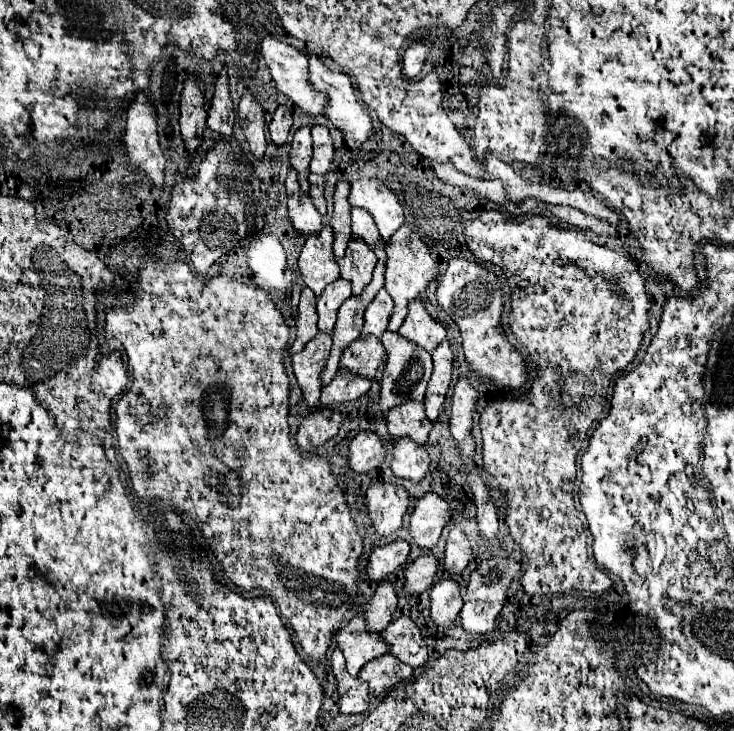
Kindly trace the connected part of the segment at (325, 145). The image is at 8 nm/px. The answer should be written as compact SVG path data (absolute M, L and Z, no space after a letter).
M313 126L313 158L311 158L311 172L315 174L325 174L329 170L329 164L335 154L335 146L329 134L329 128L325 126Z

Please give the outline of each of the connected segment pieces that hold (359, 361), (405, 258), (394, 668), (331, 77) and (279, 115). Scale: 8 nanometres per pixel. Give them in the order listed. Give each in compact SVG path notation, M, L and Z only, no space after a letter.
M365 336L357 338L349 344L347 350L343 350L341 356L341 368L347 368L349 372L355 372L359 376L373 378L377 368L387 360L387 352L379 338Z
M401 226L391 236L391 240L385 244L385 250L387 250L385 290L389 292L389 296L395 302L395 308L393 308L393 314L391 314L391 320L389 320L389 330L397 330L407 316L407 304L411 300L415 300L421 292L425 292L429 282L439 276L439 264L431 256L431 248L409 226Z
M391 654L379 656L375 660L371 660L361 672L359 678L369 682L369 690L371 696L381 696L387 688L393 688L399 682L409 680L413 674L413 668L403 664L401 660L397 660Z
M303 50L305 56L309 58L309 82L313 86L313 90L325 94L325 116L331 120L333 126L341 128L345 132L345 138L347 140L357 140L357 142L365 142L371 132L373 132L373 124L371 124L371 118L367 114L367 110L363 108L361 102L357 102L355 98L355 92L353 92L353 84L349 80L347 74L341 74L341 72L333 72L329 70L315 54L309 54L307 50Z
M279 106L273 114L273 120L269 124L269 134L271 134L271 140L275 144L285 144L287 138L289 138L289 130L293 126L293 116L291 116L291 110L287 106Z

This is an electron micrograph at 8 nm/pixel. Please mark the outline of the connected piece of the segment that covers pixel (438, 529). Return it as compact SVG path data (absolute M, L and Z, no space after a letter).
M435 492L421 496L409 520L409 532L419 548L429 550L437 544L443 528L451 522L451 504Z

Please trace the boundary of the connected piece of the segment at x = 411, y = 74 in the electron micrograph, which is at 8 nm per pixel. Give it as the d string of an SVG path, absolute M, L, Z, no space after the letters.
M415 42L415 44L411 44L411 46L405 50L405 56L403 56L403 72L405 72L407 78L415 78L421 68L423 68L423 62L419 62L417 42Z

